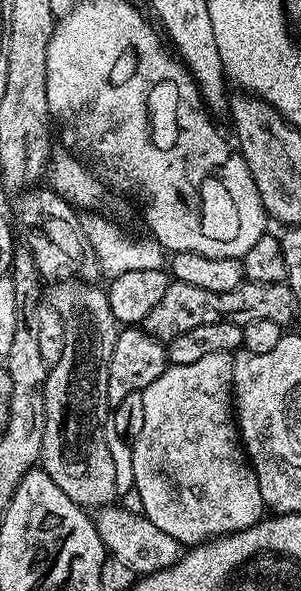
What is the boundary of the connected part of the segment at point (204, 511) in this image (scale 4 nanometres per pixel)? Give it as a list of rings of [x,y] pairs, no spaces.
[[[210,353],[191,365],[169,365],[162,377],[142,392],[146,421],[142,421],[142,433],[130,443],[132,483],[140,498],[139,510],[162,533],[170,533],[181,545],[207,543],[222,535],[233,535],[259,523],[266,515],[262,489],[258,489],[258,477],[248,461],[234,418],[232,360],[229,353]]]

